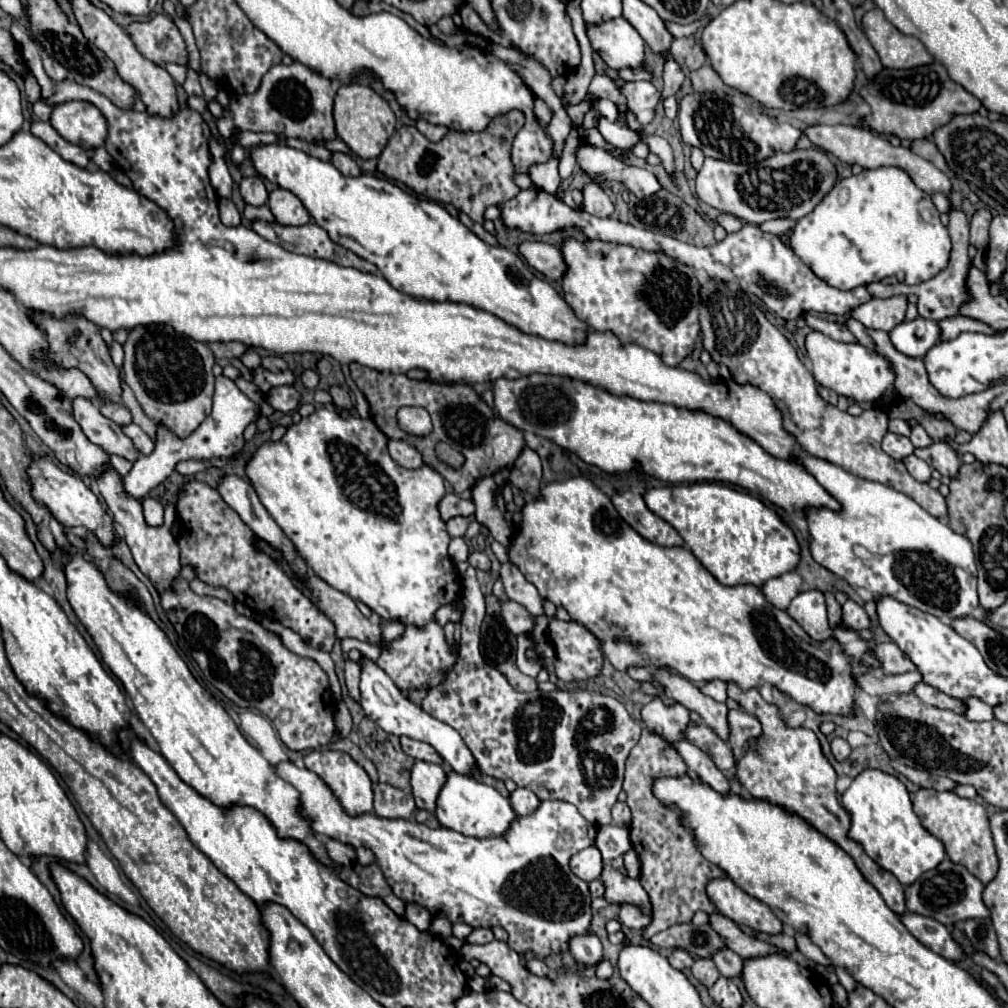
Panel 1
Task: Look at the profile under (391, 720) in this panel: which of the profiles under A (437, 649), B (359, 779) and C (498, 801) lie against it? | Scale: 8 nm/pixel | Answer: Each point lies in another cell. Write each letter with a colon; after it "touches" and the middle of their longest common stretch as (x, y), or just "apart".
A: touches (389, 676)
B: apart
C: touches (460, 772)

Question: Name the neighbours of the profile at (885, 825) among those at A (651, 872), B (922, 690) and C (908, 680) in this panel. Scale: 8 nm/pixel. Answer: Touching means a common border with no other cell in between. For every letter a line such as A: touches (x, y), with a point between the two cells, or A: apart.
A: apart
B: apart
C: apart

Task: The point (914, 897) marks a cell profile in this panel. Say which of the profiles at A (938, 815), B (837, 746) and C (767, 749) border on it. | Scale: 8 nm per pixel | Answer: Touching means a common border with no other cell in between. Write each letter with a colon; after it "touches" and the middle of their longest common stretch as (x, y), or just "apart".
A: touches (967, 870)
B: apart
C: touches (905, 901)

